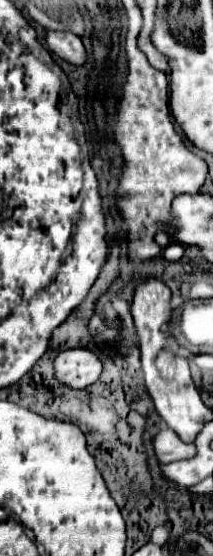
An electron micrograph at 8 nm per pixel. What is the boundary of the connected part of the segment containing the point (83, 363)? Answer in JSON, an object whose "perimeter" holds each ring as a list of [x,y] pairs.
{"perimeter":[[[67,349],[55,357],[53,369],[61,385],[79,391],[91,387],[99,379],[101,361],[87,349]]]}

